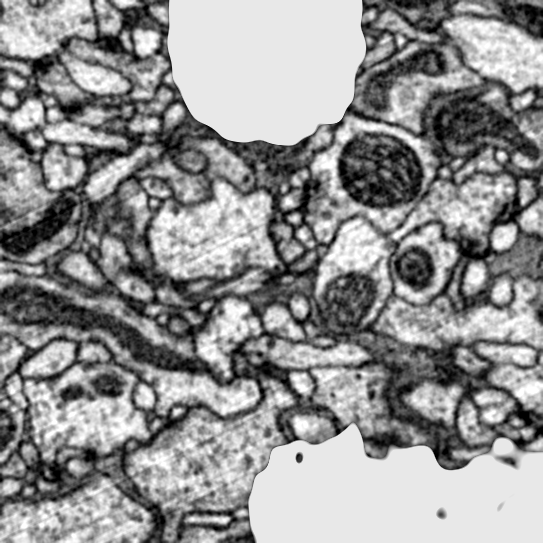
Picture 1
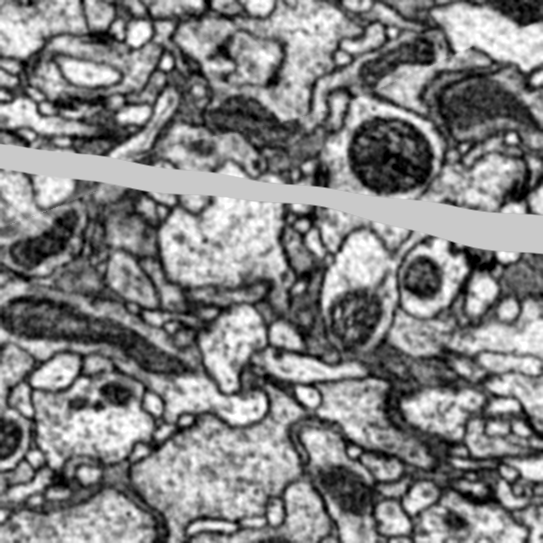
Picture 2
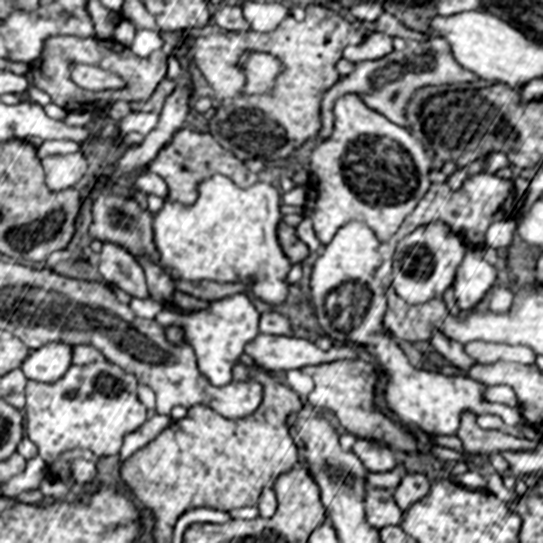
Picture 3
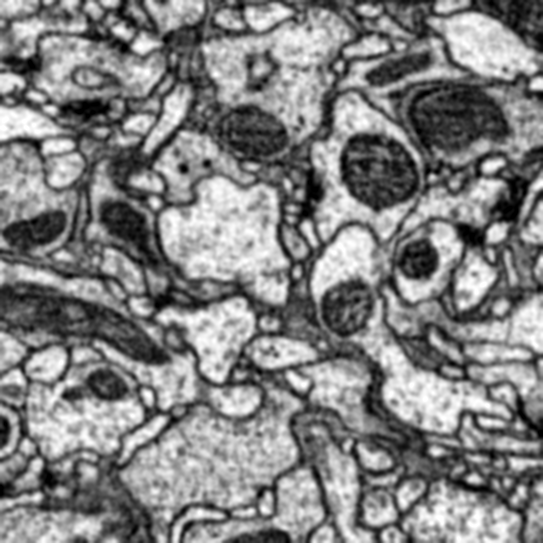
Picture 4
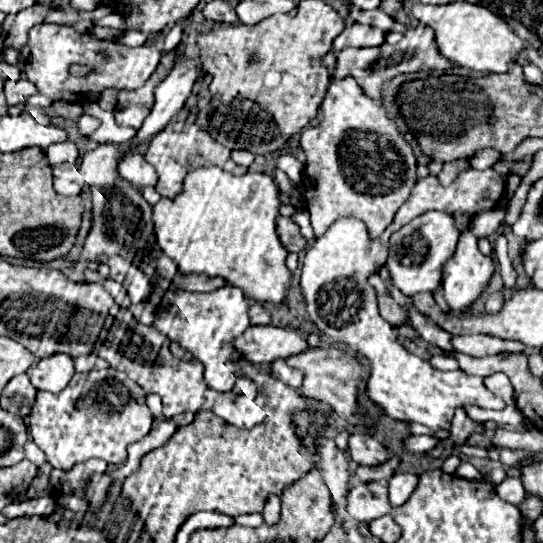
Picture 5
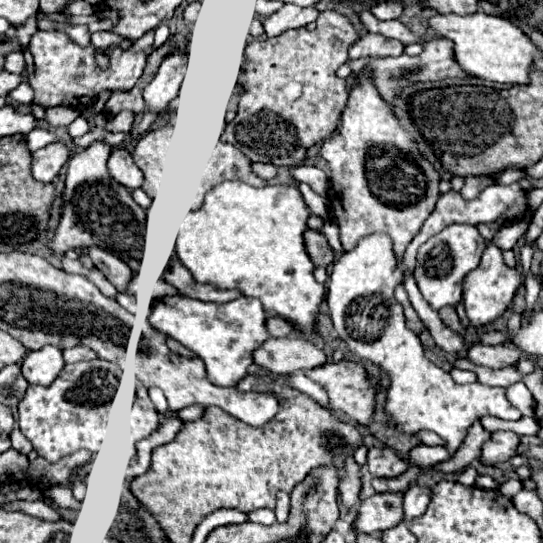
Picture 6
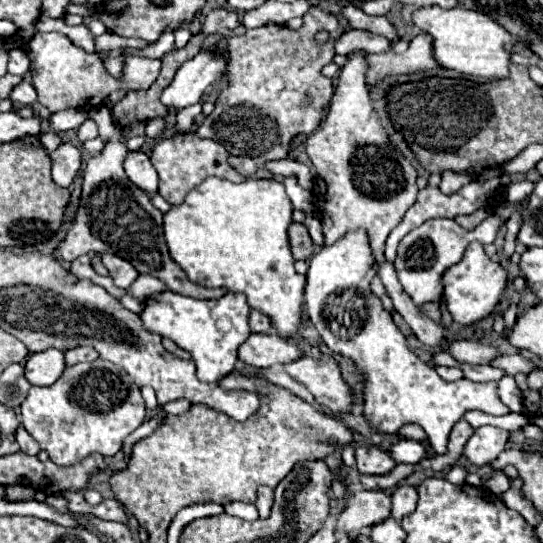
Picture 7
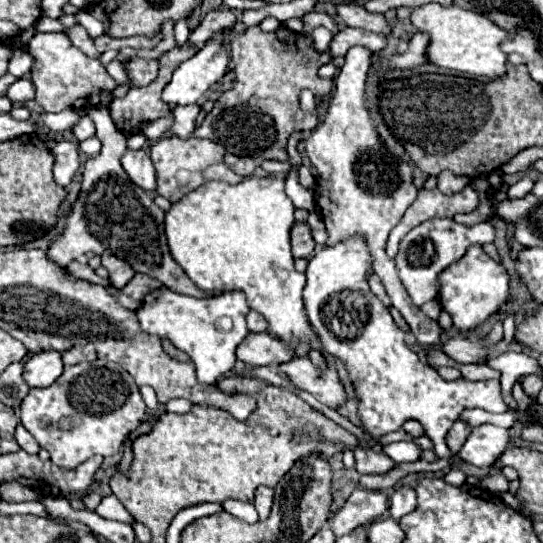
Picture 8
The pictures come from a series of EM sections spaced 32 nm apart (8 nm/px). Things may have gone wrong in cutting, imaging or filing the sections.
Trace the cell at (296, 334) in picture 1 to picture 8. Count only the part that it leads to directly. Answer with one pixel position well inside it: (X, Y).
(256, 324)

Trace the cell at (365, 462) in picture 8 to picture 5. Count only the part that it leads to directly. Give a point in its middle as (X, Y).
(365, 451)

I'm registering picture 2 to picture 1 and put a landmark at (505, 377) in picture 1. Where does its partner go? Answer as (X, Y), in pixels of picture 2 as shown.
(512, 387)

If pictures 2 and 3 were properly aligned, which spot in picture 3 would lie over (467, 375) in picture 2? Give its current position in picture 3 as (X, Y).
(460, 364)

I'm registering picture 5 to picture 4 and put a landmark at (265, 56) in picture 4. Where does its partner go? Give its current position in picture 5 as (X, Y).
(259, 48)

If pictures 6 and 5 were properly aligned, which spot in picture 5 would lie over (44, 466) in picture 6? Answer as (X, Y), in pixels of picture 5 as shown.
(60, 477)

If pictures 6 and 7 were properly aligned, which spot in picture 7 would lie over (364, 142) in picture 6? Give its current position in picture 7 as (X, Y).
(349, 138)

